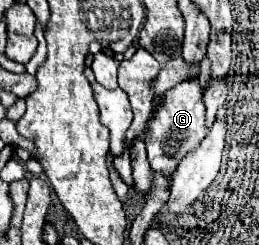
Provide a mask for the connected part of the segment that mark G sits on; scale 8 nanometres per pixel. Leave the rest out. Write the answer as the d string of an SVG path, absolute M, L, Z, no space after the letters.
M180 82L176 88L168 90L146 134L146 150L148 150L148 160L152 170L170 178L176 166L180 164L180 160L190 150L194 150L208 134L208 128L204 122L206 120L204 120L202 88L198 82Z

